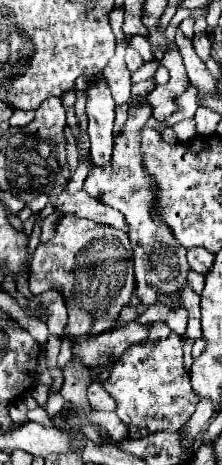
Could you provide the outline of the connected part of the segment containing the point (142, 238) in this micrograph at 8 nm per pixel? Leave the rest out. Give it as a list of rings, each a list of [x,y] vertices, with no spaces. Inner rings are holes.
[[[147,79],[143,83],[135,83],[131,87],[131,105],[129,105],[129,117],[125,127],[115,139],[113,147],[113,159],[105,167],[93,167],[85,179],[85,191],[103,201],[105,205],[119,209],[129,223],[129,241],[133,247],[135,257],[135,297],[143,305],[157,305],[159,295],[165,295],[167,299],[163,305],[169,311],[181,309],[181,301],[175,297],[185,285],[187,285],[187,273],[189,263],[185,259],[187,249],[177,243],[173,237],[173,231],[165,223],[153,221],[153,209],[155,209],[155,189],[157,181],[145,171],[143,167],[143,155],[141,155],[141,129],[153,115],[153,107],[147,101],[147,95],[155,89],[155,81]]]

